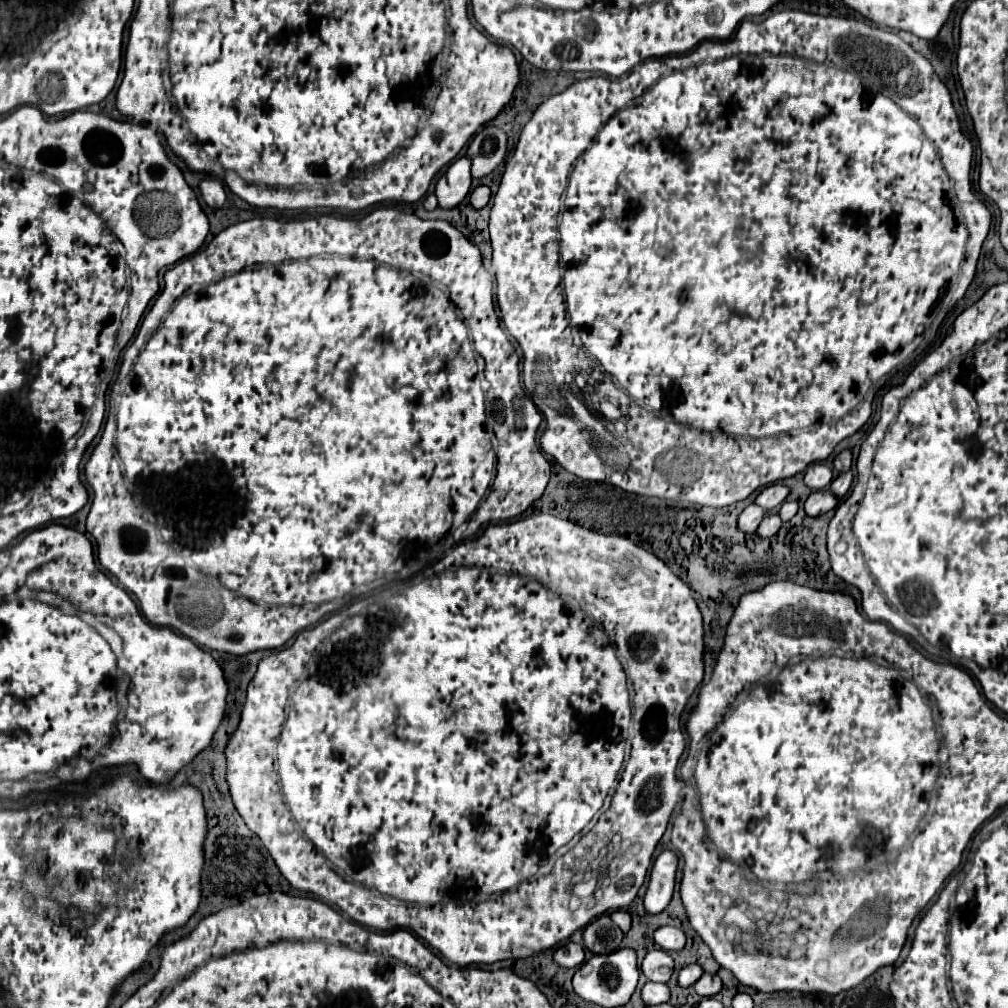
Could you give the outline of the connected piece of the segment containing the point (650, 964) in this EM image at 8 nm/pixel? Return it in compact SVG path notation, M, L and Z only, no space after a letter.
M661 949L649 951L641 963L641 971L649 981L667 983L673 973L673 957Z

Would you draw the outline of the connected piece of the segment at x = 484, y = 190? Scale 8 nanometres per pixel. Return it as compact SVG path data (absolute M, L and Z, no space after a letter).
M479 185L473 193L471 193L471 205L473 209L483 209L491 199L491 191L487 185Z

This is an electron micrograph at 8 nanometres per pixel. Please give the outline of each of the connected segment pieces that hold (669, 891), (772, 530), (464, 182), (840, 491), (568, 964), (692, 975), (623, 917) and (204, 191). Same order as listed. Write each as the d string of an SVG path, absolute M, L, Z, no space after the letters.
M663 851L651 869L651 881L645 893L645 909L647 913L661 913L673 895L675 887L675 871L677 871L677 855L673 851Z
M771 513L771 515L767 515L767 517L761 521L761 525L759 525L759 529L757 529L757 535L759 535L759 537L773 537L773 535L779 531L779 527L781 527L779 515L777 515L777 513Z
M467 157L457 159L451 167L439 177L435 185L435 195L439 199L441 209L457 207L469 193L471 187L471 161Z
M847 471L847 473L843 473L843 475L839 475L839 477L835 477L835 479L831 481L829 491L831 491L837 499L843 499L845 493L849 491L849 487L851 487L851 481L853 481L853 475Z
M563 943L555 953L553 953L553 959L557 965L565 967L565 969L571 969L571 967L579 967L585 959L585 951L583 951L583 945L579 943Z
M687 965L687 967L683 967L681 971L679 971L679 987L689 987L689 985L693 985L699 977L701 977L701 973L703 973L703 969L699 967L699 965Z
M613 911L613 913L611 913L611 919L613 919L615 925L619 925L619 929L621 929L623 933L629 931L629 927L631 927L631 915L629 915L627 911Z
M205 179L201 185L201 195L211 209L221 209L225 205L225 189L219 179Z

